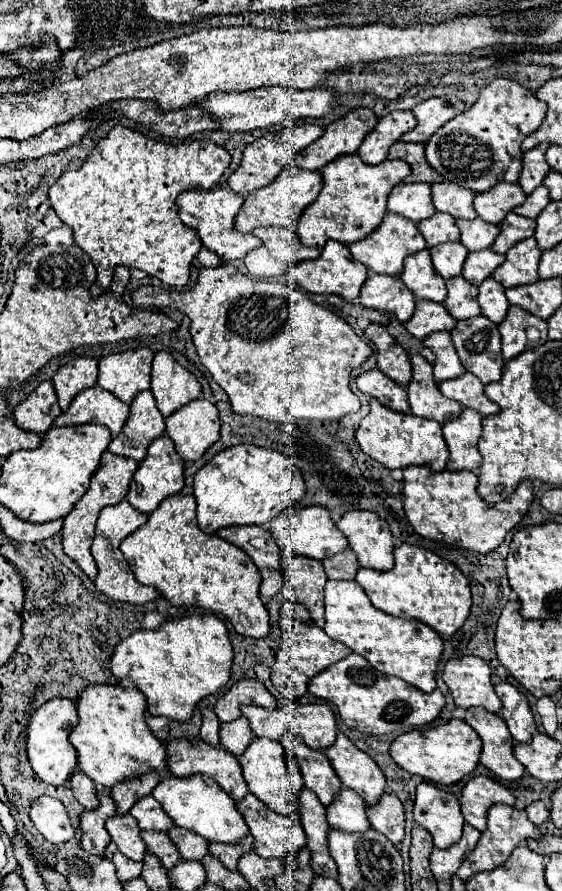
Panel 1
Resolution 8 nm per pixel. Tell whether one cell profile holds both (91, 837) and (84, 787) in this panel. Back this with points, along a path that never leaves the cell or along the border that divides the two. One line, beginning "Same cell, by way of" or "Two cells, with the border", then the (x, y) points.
Two cells, with the border (85, 810), (95, 810), (96, 808), (98, 808), (99, 800), (97, 793), (99, 791)

